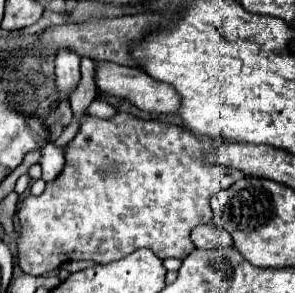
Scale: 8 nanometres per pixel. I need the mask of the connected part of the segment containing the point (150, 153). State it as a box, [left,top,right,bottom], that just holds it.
[18,59,244,275]

